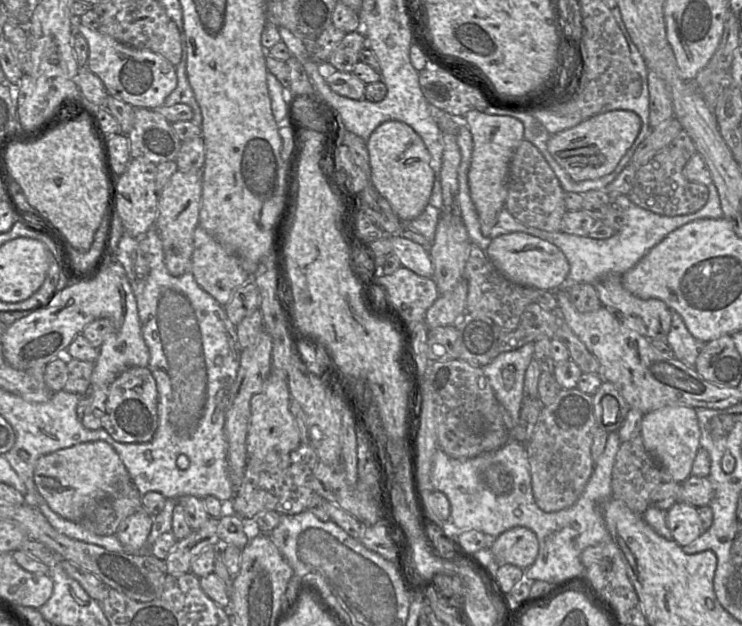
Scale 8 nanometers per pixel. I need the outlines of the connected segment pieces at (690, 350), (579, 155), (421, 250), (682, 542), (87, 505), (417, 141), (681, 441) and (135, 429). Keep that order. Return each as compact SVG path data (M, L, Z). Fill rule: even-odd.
M673 313L670 331L665 339L674 353L674 358L693 366L706 342L696 339L687 329L683 319Z
M615 110L600 113L575 127L550 135L547 149L572 180L596 180L615 170L636 140L641 126L641 118L633 111Z
M399 234L392 236L393 254L406 267L418 275L432 277L434 273L430 252L422 245Z
M681 501L667 510L667 526L672 540L682 547L696 540L704 532L698 508Z
M103 440L79 443L40 457L34 468L33 479L38 493L49 508L72 521L81 520L94 504L118 495L131 482L119 455Z
M390 120L381 123L366 140L370 162L370 185L390 205L396 216L402 221L417 218L429 204L436 174L431 167L431 155L422 138L408 124Z
M668 406L643 415L640 435L647 451L655 460L660 472L662 473L662 482L684 482L691 474L692 465L697 451L701 447L701 431L697 418L697 412L694 408L687 406Z
M131 367L110 384L101 427L117 442L145 443L152 440L158 427L158 392L148 367Z

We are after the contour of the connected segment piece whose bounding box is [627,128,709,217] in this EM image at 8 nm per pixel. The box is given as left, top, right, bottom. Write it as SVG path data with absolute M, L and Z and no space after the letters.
M682 128L676 138L647 164L636 171L629 200L648 211L662 216L674 217L692 214L700 210L708 201L709 188L706 185L689 181L684 175L684 167L696 153L696 147Z

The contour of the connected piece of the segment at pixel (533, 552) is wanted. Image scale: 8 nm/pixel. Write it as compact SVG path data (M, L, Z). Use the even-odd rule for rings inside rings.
M514 527L498 535L490 551L499 566L511 564L527 569L537 558L539 541L531 529Z

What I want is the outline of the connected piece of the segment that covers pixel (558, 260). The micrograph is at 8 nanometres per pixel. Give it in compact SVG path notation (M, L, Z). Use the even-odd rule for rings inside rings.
M526 233L499 235L490 242L486 253L505 278L525 287L555 291L566 283L570 272L565 254L556 245Z

